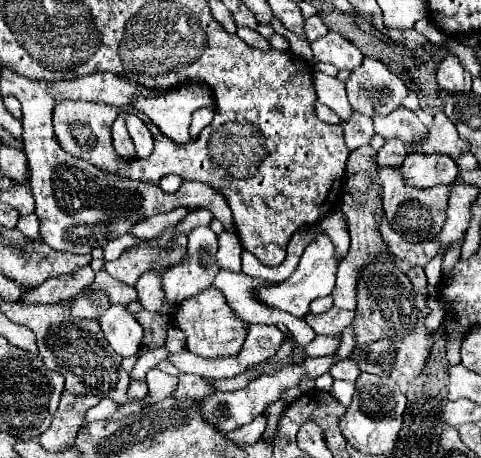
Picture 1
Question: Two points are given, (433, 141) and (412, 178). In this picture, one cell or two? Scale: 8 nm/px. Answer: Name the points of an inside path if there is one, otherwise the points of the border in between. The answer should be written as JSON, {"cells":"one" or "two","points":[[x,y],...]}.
{"cells":"two","points":[[408,152],[419,152],[422,154],[431,155],[447,154],[449,157],[452,157],[455,161],[457,161]]}

